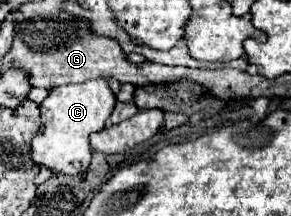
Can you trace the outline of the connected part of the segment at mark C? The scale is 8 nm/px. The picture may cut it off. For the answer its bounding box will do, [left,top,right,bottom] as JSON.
[32,78,116,176]

